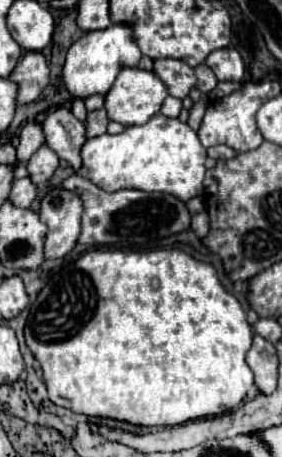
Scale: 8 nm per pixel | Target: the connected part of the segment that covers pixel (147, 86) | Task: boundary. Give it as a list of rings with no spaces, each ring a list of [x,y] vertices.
[[[123,68],[105,96],[105,110],[109,114],[109,120],[119,122],[123,126],[135,126],[135,124],[145,124],[151,116],[155,116],[161,110],[165,98],[167,90],[165,84],[157,78],[157,74],[141,68]]]

